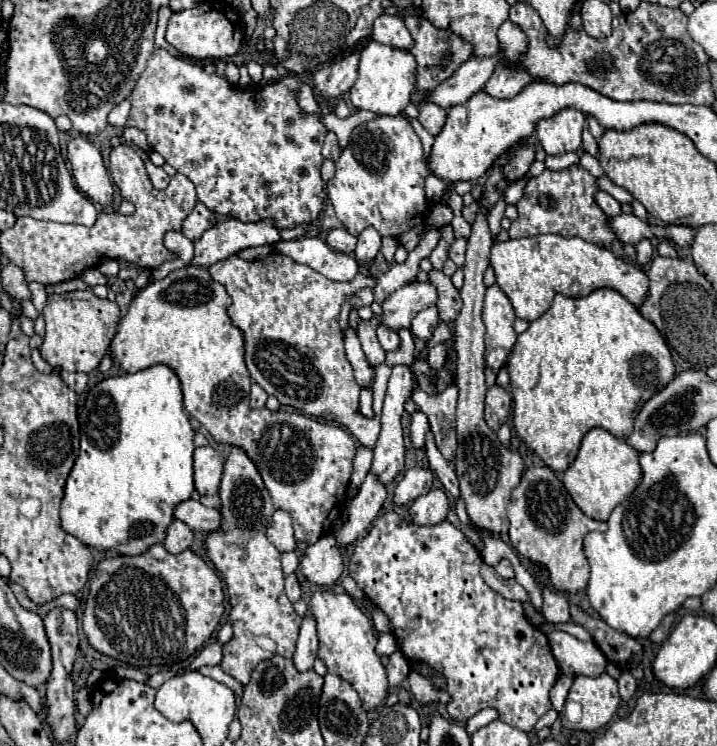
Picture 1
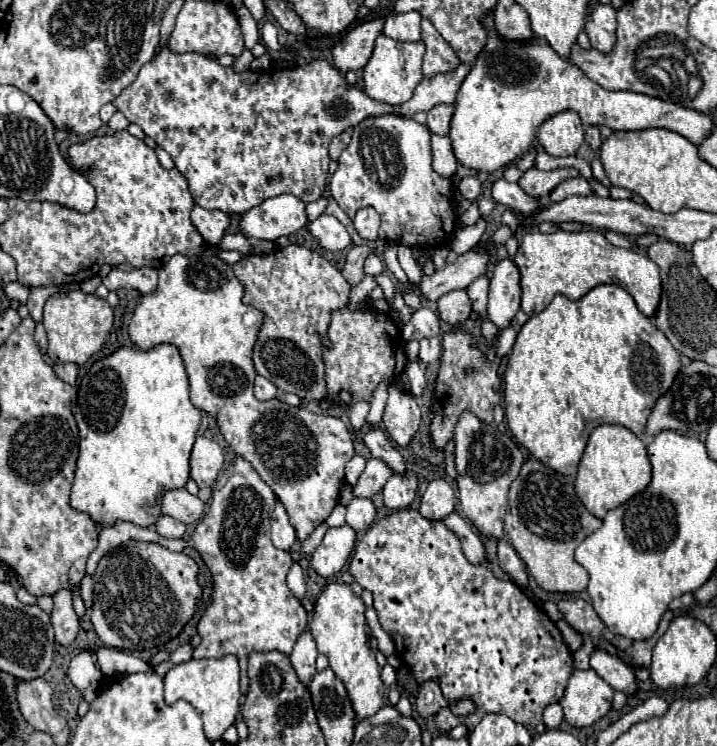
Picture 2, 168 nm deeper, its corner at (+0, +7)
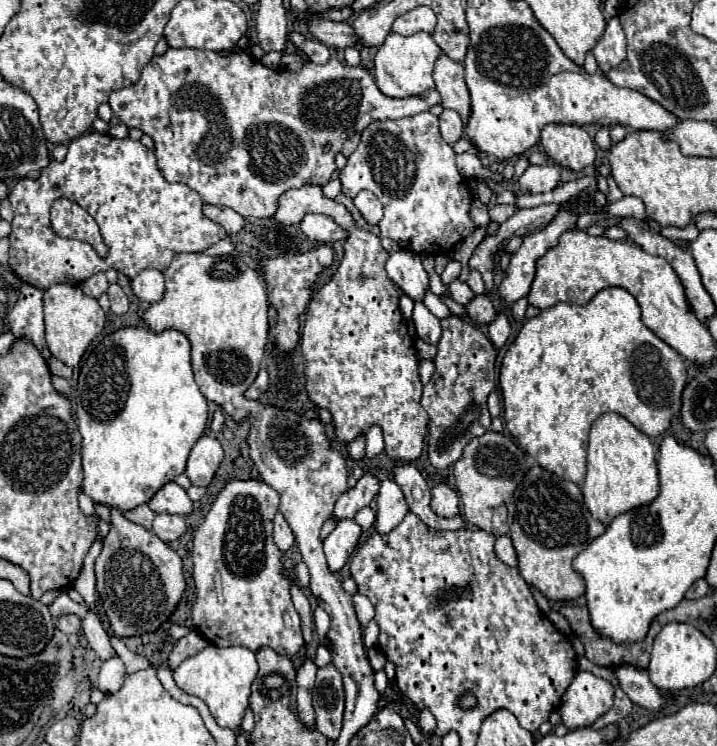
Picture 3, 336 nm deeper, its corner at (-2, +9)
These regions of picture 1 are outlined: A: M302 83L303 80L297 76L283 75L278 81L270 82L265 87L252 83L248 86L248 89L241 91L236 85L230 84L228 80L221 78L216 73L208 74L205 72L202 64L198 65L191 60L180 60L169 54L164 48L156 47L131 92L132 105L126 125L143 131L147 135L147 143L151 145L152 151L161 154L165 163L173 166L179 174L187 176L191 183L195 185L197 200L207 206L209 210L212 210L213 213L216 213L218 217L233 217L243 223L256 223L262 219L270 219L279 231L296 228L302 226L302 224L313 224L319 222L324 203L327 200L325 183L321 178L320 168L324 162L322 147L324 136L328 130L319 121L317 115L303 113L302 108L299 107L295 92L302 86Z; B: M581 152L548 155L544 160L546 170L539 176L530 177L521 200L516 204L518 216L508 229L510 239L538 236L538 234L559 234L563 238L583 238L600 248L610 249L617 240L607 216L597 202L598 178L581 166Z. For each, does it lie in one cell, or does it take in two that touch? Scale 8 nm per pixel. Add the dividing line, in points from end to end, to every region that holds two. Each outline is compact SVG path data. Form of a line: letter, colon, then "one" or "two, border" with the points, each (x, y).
A: one
B: two, border (579, 163), (574, 163), (563, 169), (546, 170)

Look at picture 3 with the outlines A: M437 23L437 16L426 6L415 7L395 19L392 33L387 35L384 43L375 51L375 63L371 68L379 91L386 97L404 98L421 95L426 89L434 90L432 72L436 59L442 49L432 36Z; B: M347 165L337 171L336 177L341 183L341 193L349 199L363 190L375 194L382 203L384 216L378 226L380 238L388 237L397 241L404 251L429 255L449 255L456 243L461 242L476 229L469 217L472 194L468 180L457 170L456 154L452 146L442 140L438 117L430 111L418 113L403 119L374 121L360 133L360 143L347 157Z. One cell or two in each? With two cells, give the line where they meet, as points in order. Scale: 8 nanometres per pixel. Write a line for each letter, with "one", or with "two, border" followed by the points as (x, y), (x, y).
A: two, border (392, 33), (397, 32), (408, 36), (415, 32), (426, 31), (431, 34)
B: one

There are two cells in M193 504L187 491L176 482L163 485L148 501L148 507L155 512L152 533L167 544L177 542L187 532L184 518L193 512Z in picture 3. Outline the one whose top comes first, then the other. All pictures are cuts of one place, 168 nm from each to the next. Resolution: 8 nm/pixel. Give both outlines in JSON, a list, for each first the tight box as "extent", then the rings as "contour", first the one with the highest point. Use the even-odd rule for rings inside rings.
[{"extent":[148,482,193,518],"contour":[[[176,482],[163,485],[151,498],[151,501],[148,501],[148,507],[155,514],[168,513],[168,515],[179,515],[184,518],[193,512],[193,504],[187,491],[179,487]]]},{"extent":[152,514,188,545],"contour":[[[155,514],[152,533],[155,533],[161,541],[172,545],[187,532],[188,527],[186,527],[185,520],[179,515]]]}]

